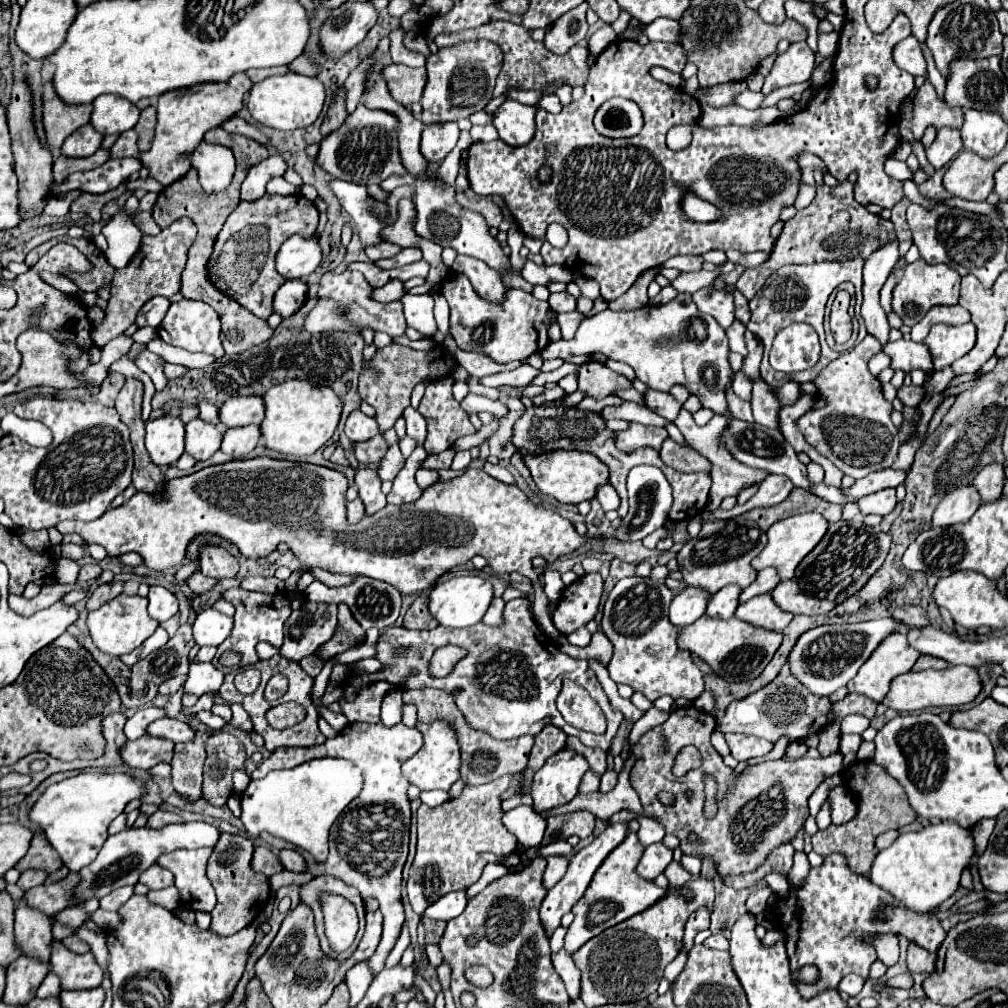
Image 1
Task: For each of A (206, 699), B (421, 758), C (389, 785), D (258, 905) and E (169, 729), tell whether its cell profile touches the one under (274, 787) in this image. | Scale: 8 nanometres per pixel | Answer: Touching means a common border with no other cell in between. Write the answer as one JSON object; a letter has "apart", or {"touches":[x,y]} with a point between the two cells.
{"A":"apart","B":"apart","C":{"touches":[344,807]},"D":{"touches":[249,836]},"E":"apart"}

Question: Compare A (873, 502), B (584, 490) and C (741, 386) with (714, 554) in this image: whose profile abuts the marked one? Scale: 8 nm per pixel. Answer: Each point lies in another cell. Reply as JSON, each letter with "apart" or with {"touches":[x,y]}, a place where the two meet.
{"A":"apart","B":"apart","C":"apart"}

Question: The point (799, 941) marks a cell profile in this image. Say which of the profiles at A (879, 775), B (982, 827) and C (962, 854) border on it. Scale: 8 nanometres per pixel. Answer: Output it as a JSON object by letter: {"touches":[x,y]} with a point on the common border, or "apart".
{"A":{"touches":[847,864]},"B":"apart","C":{"touches":[896,899]}}

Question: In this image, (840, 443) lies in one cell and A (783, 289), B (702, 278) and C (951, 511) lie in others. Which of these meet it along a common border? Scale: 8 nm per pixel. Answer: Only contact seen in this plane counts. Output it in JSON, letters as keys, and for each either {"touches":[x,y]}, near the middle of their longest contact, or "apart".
{"A":{"touches":[826,366]},"B":"apart","C":"apart"}

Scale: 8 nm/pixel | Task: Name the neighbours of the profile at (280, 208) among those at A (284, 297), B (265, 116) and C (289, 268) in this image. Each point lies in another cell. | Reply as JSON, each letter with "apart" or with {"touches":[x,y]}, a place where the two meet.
{"A":{"touches":[274,295]},"B":"apart","C":{"touches":[280,247]}}

